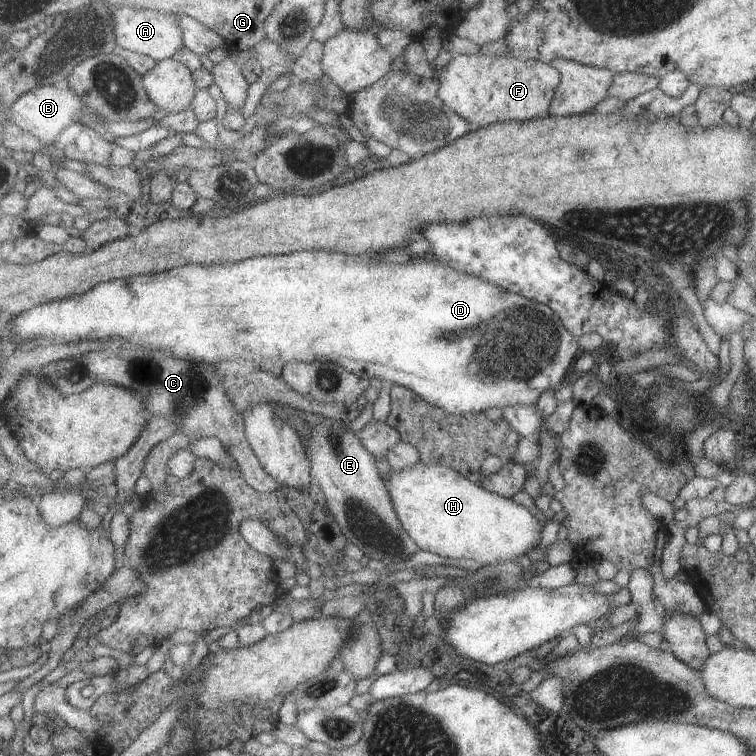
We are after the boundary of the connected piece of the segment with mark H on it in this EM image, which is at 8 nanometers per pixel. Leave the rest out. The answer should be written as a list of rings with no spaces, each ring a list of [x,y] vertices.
[[[422,460],[415,466],[405,467],[401,470],[393,470],[391,468],[391,474],[386,480],[387,490],[390,492],[393,506],[396,508],[397,514],[400,516],[401,522],[404,524],[405,530],[413,537],[413,540],[417,541],[419,548],[427,550],[432,553],[438,554],[441,557],[445,557],[450,561],[461,563],[465,565],[489,565],[499,562],[514,562],[513,558],[525,555],[528,550],[535,548],[540,539],[540,530],[542,526],[537,519],[534,519],[531,513],[527,511],[523,506],[513,503],[513,500],[497,493],[492,493],[486,488],[483,488],[480,484],[473,483],[469,478],[463,476],[457,469],[451,468],[444,464],[425,464]]]

